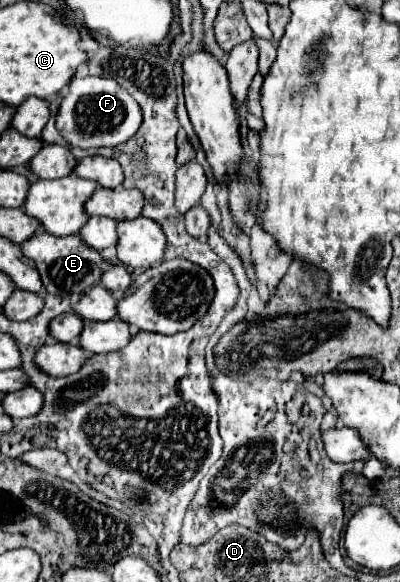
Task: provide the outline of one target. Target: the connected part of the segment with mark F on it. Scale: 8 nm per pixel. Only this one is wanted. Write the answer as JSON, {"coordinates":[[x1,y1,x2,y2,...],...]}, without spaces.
{"coordinates":[[73,77,69,93,65,95,59,113,57,129,73,145,81,149,89,147,117,147,131,139,141,125,141,107,137,101,115,81,107,77]]}

